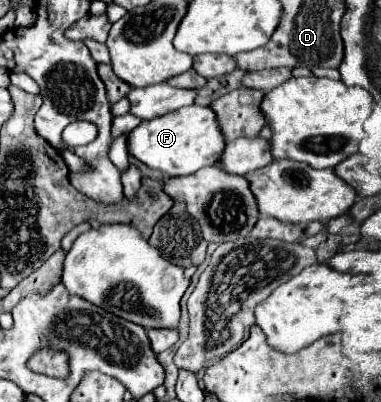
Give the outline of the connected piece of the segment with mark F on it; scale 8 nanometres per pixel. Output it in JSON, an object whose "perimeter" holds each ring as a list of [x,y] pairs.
{"perimeter":[[[197,104],[159,116],[155,120],[145,120],[129,132],[129,154],[133,154],[137,160],[151,168],[161,170],[167,178],[189,176],[199,168],[217,164],[223,148],[225,136],[219,128],[215,112],[207,106]]]}

